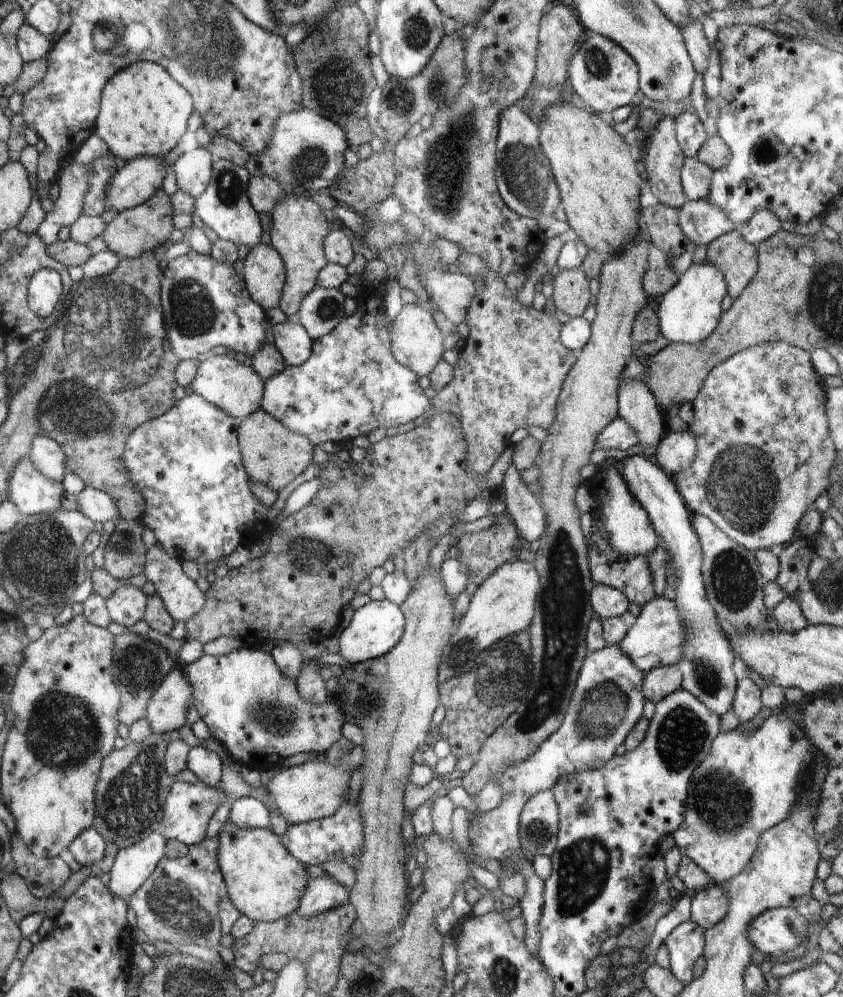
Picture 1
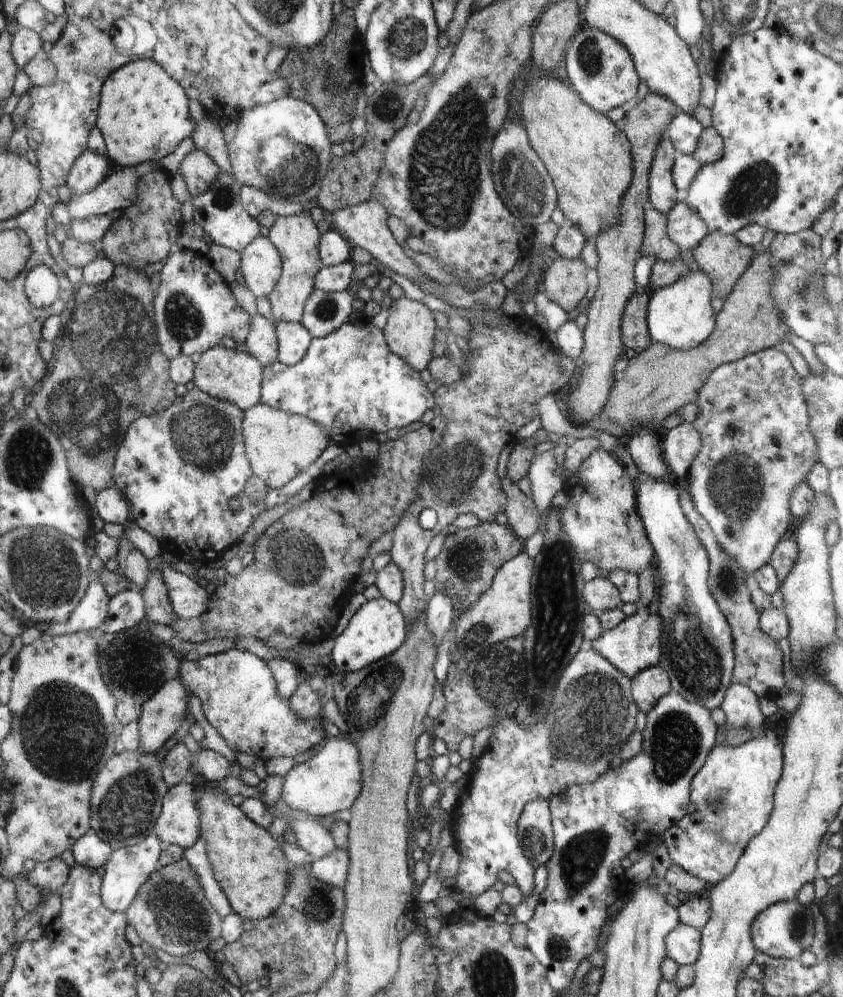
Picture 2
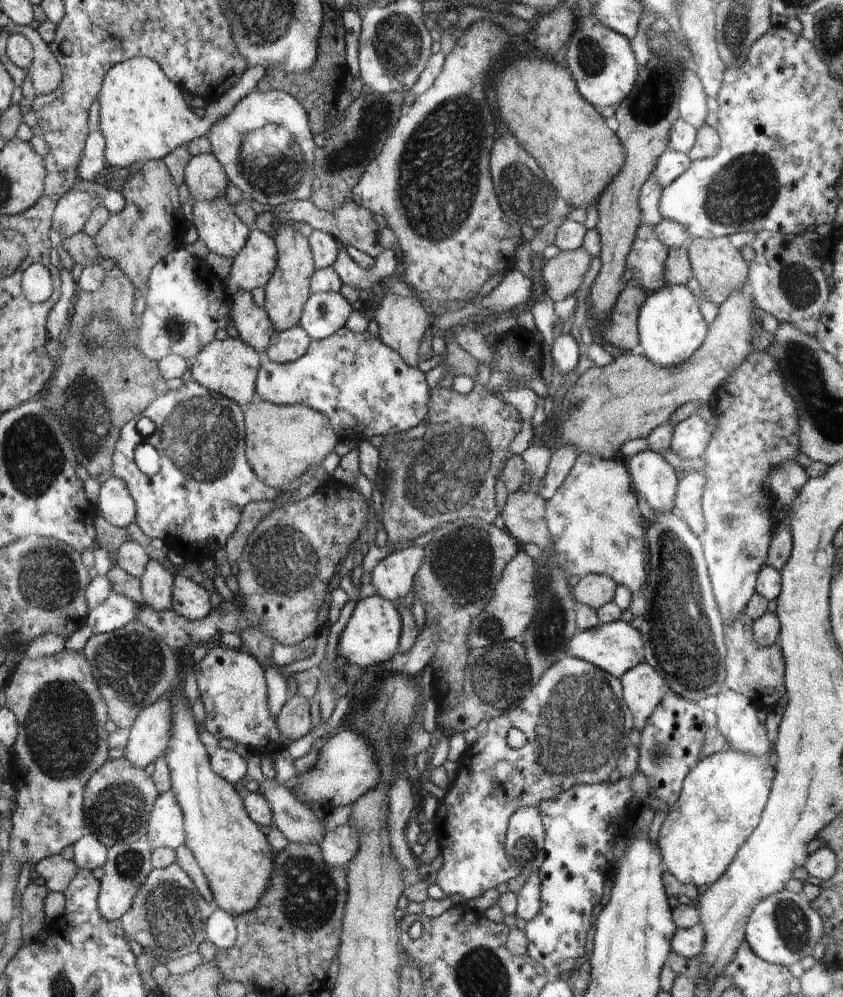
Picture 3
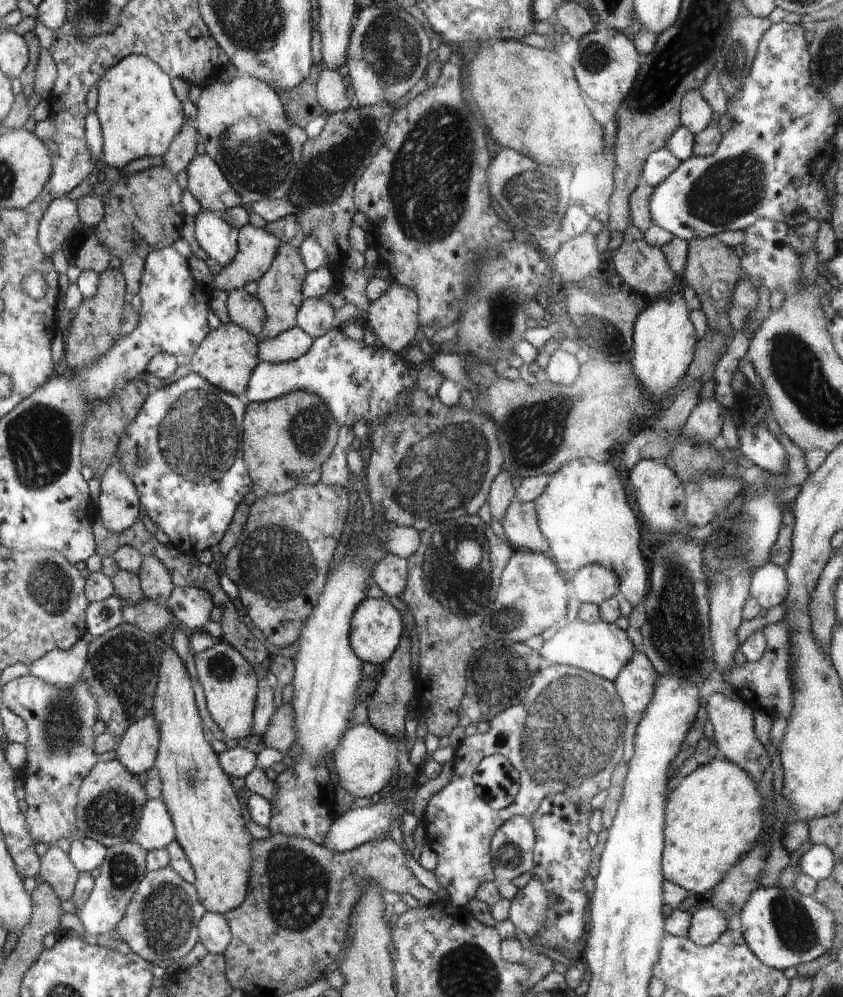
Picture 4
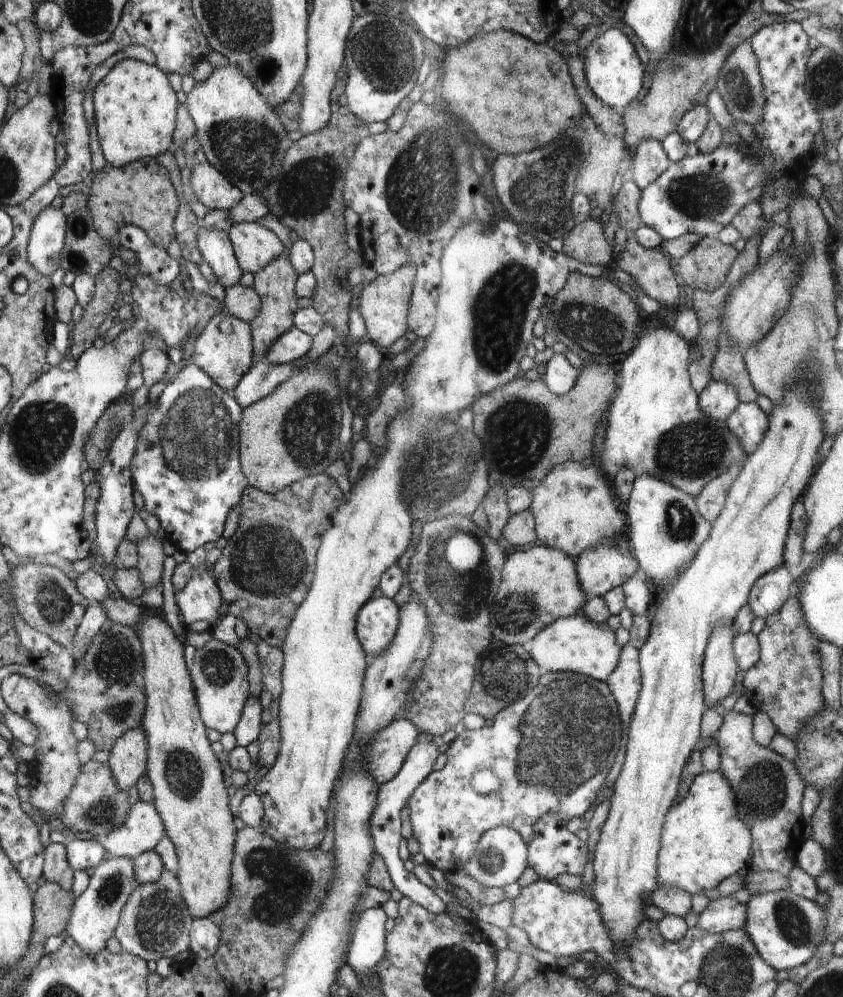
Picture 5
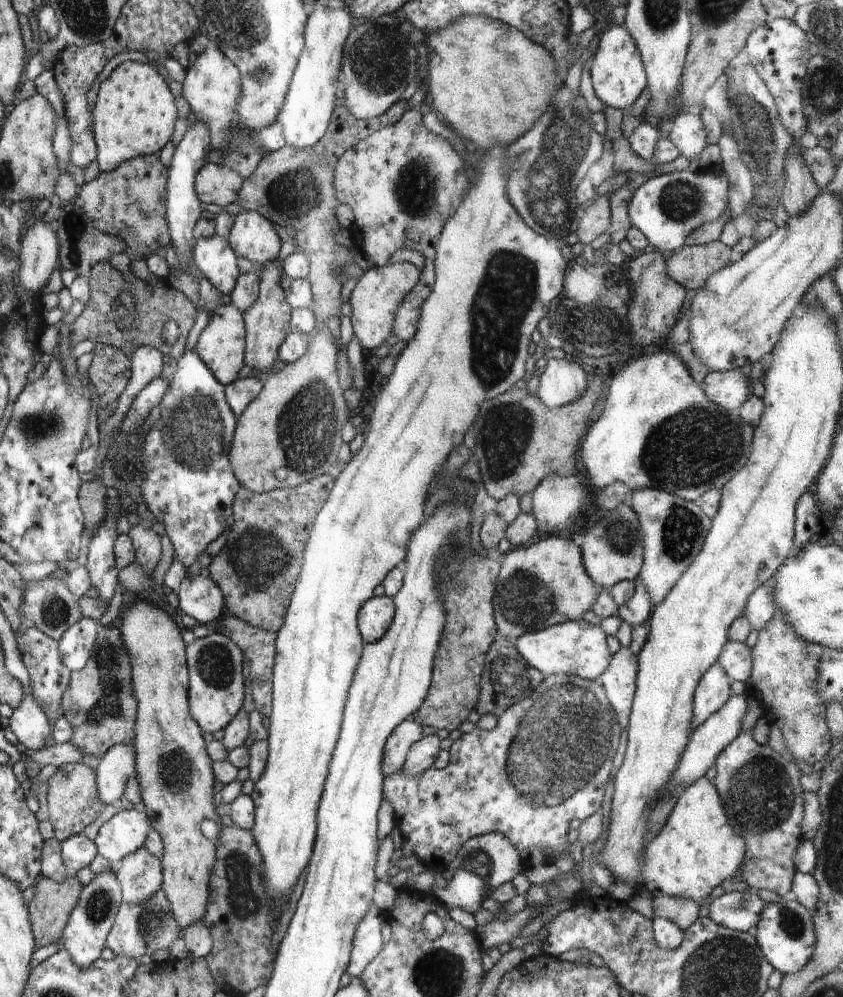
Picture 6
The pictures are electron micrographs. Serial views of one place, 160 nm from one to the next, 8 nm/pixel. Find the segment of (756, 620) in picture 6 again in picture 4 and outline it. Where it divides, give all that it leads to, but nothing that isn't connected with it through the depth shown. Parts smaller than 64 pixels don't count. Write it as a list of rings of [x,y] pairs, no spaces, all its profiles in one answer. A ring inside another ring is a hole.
[[[772,562],[763,563],[756,568],[750,578],[750,597],[761,608],[770,609],[778,606],[788,598],[788,578],[786,569]]]

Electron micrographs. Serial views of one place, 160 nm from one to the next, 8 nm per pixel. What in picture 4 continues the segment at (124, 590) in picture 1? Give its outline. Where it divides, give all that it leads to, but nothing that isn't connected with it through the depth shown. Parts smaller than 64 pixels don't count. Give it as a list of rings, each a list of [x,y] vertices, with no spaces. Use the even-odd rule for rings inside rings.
[[[116,595],[105,599],[104,601],[92,602],[87,610],[87,628],[91,636],[98,636],[102,632],[108,633],[108,630],[123,623],[123,602],[120,602]]]

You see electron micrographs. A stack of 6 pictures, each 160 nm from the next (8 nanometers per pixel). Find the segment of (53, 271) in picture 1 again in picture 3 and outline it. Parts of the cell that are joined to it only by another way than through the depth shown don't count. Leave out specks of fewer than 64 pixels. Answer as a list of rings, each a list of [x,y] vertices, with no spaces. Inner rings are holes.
[[[32,263],[23,270],[23,294],[32,303],[43,303],[53,293],[50,268],[44,263]]]

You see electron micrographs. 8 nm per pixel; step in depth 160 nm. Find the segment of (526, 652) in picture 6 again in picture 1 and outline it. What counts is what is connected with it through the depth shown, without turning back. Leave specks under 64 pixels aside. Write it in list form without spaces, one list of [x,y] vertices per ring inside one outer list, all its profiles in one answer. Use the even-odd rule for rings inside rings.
[[[660,595],[641,606],[640,615],[619,645],[632,662],[647,673],[662,665],[677,665],[683,657],[686,642],[687,622],[677,602]]]

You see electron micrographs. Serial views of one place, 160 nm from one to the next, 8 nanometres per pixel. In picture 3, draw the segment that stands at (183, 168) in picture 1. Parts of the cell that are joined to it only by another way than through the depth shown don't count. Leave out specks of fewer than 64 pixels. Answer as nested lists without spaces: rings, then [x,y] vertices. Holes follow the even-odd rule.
[[[212,153],[192,156],[185,168],[185,183],[191,198],[197,201],[226,196],[229,180],[224,166]]]

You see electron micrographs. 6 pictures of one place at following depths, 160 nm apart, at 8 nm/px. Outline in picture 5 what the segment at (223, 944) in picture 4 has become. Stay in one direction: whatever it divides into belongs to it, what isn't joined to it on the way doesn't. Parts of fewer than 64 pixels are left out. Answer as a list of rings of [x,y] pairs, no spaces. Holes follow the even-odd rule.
[[[210,916],[194,918],[190,925],[189,947],[196,956],[200,958],[214,956],[220,943],[220,927]]]

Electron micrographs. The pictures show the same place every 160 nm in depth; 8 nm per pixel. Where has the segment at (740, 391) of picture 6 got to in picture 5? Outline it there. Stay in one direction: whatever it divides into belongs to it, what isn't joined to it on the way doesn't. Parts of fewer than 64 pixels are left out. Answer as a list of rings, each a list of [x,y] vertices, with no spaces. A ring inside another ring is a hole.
[[[712,380],[699,394],[700,410],[717,421],[726,422],[740,403],[734,387],[724,381]]]

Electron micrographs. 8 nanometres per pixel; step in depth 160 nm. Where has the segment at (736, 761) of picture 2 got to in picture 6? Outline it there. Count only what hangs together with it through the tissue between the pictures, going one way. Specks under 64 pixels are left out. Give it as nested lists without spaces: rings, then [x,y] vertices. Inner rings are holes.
[[[700,777],[691,785],[681,790],[664,828],[646,844],[641,869],[640,887],[647,888],[656,894],[684,897],[700,903],[724,880],[740,873],[746,852],[745,840],[735,833],[728,824],[727,814],[724,812],[723,802],[714,786],[707,777]]]

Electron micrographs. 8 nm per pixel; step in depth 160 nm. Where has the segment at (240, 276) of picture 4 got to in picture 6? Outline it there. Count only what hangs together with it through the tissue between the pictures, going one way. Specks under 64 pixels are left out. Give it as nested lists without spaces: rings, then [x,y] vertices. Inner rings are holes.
[[[256,211],[239,213],[234,218],[229,239],[236,254],[258,266],[278,260],[280,238],[271,221]]]

